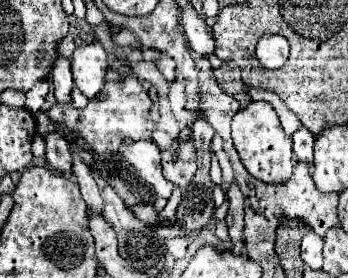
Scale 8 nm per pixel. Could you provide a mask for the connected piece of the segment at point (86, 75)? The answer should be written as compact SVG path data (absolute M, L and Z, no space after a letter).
M83 44L73 52L73 80L87 98L95 98L103 90L107 68L107 52L101 44Z

